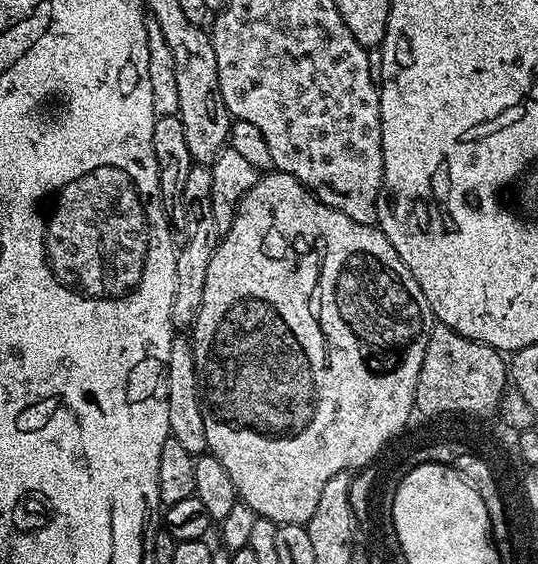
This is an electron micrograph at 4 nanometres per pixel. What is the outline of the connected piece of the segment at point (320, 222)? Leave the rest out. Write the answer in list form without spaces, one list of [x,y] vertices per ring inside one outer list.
[[[270,170],[260,174],[257,185],[245,193],[243,200],[239,202],[239,209],[235,213],[233,225],[220,238],[219,243],[215,246],[213,261],[209,261],[209,274],[205,276],[205,297],[201,297],[201,309],[197,313],[193,324],[193,346],[195,349],[195,364],[197,365],[197,377],[199,378],[199,389],[203,400],[203,416],[205,417],[205,441],[207,442],[207,451],[221,461],[222,467],[229,473],[229,478],[233,480],[233,485],[237,489],[240,500],[249,509],[255,511],[256,516],[261,519],[273,521],[276,525],[284,523],[302,523],[306,524],[313,517],[314,511],[317,510],[317,501],[321,497],[321,489],[325,489],[325,481],[342,471],[354,472],[356,469],[362,469],[368,464],[376,462],[380,458],[379,450],[410,421],[411,415],[415,411],[415,390],[417,389],[417,377],[421,373],[421,361],[425,361],[425,345],[429,345],[429,337],[433,326],[433,316],[431,306],[427,303],[425,293],[421,293],[421,285],[409,273],[405,261],[397,257],[397,249],[389,245],[389,241],[379,230],[378,226],[370,227],[361,225],[353,221],[353,217],[345,217],[337,209],[325,205],[310,189],[301,181],[297,181],[289,173],[284,171]]]

